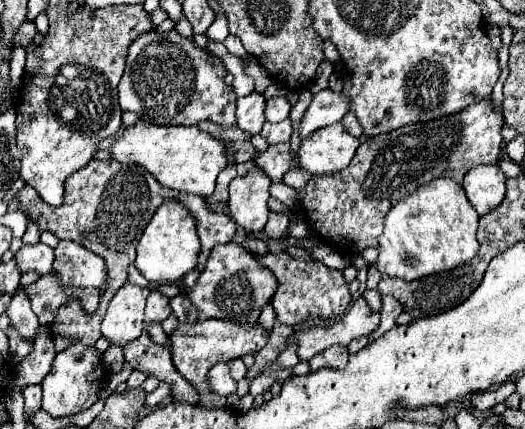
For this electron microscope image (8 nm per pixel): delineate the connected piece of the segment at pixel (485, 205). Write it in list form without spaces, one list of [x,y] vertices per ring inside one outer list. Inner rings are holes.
[[[498,163],[478,165],[466,173],[462,187],[478,215],[486,215],[488,211],[492,211],[502,203],[504,189],[506,189],[504,181],[506,177],[500,171]]]

